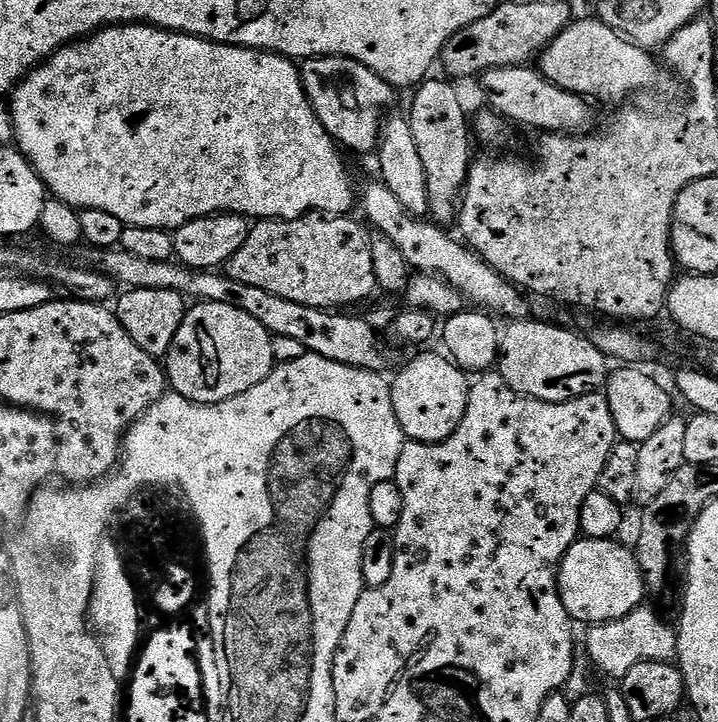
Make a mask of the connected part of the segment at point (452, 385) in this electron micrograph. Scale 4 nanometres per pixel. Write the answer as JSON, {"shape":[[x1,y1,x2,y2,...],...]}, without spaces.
{"shape":[[432,350,421,351,424,353,414,357,397,374,396,380,391,381,392,401,394,414,398,414,398,422,408,440,437,444,458,430,466,414,470,376,447,355,428,351]]}

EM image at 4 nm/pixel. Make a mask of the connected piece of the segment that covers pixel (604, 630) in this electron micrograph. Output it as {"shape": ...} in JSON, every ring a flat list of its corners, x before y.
{"shape":[[646,606,636,608,625,618,593,625,584,645,591,663,614,680,621,680,639,661,654,660,671,663,677,656,677,631,662,622]]}

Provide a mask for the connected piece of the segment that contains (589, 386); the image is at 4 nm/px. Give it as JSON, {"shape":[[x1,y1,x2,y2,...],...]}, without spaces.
{"shape":[[525,318,513,320,500,333,500,359,498,375,515,392,542,402,566,402,591,392,601,391,607,385,610,375,610,361,594,346,587,335,579,336,568,328,559,328,556,324,543,324,540,320]]}

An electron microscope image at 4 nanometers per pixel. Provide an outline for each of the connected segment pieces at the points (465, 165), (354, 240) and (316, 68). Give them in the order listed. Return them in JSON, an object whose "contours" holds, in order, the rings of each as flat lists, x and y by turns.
{"contours":[[[429,78,411,93,412,109,406,112,406,119,410,130,414,130,414,142,418,145,422,166,426,166,431,219,441,226,448,226,451,220,453,223,457,219,460,197,468,183,468,170,474,159,474,140,470,135,470,116,468,120,468,112,460,96,454,85,447,84,452,82,444,80]],[[309,214,296,220,257,220,249,227,246,242,242,242,238,254,228,260,226,274,234,282,246,282,246,286,258,286,258,290,270,290,270,294,278,294,278,298,311,308,344,310,349,307,347,304,368,300,372,291,375,293,378,288,374,278,373,237,368,236,369,229,359,219,352,219,351,215]],[[314,56,303,61,300,77,312,108,337,145,352,152,377,151,380,129,386,119,384,108,391,106,394,95,391,84,362,66,362,62,345,56]]]}

